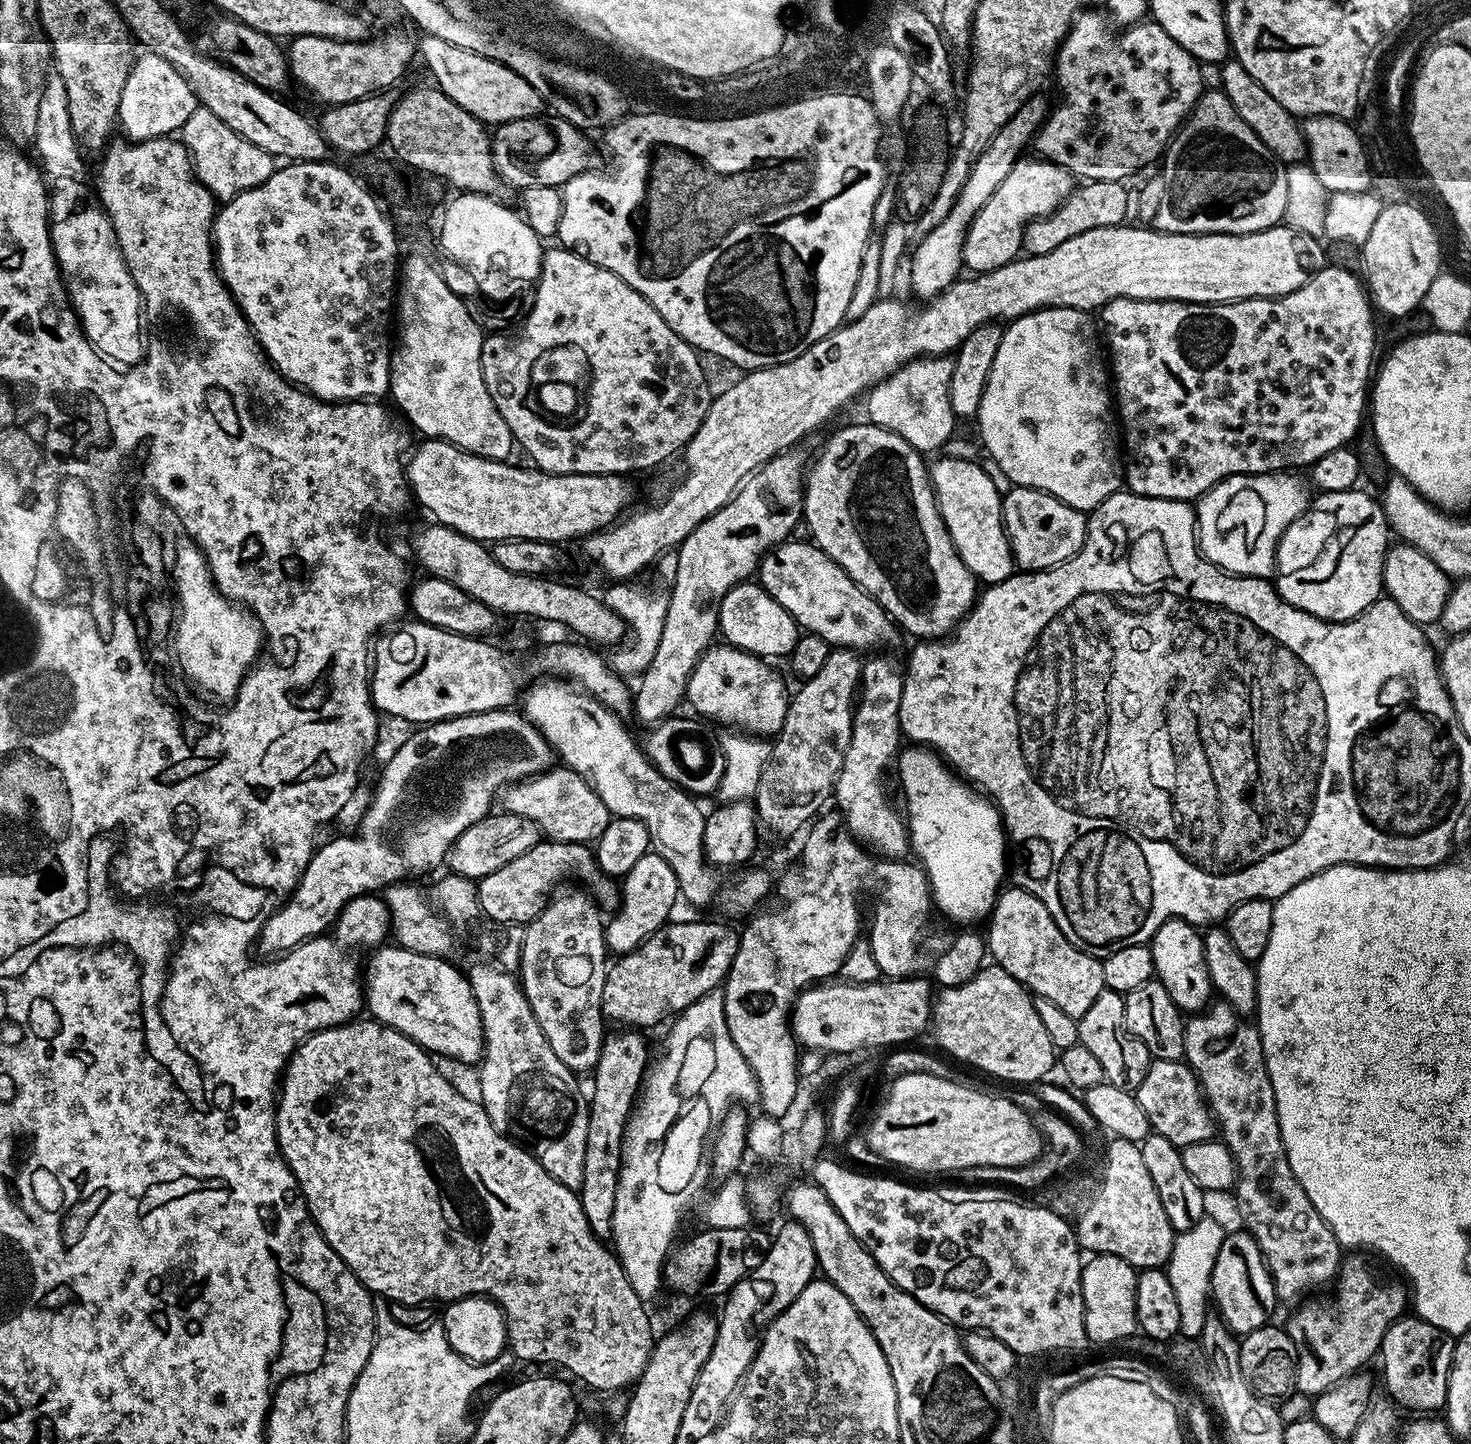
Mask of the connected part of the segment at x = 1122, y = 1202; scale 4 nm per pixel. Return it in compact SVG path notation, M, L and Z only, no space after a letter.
M1109 1139L1108 1153L1104 1156L1104 1185L1088 1201L1088 1207L1079 1213L1074 1224L1076 1239L1083 1251L1101 1256L1117 1256L1137 1270L1164 1268L1172 1257L1172 1244L1177 1238L1162 1210L1162 1198L1154 1190L1154 1182L1146 1171L1146 1161L1142 1158L1140 1144L1135 1140Z

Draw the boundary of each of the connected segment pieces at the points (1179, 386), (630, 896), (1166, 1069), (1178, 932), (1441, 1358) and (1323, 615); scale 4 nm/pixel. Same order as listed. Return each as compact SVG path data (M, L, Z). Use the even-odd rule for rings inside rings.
M1325 266L1320 271L1314 273L1298 290L1294 290L1285 296L1275 298L1257 298L1254 300L1233 300L1230 304L1187 304L1181 300L1135 300L1134 298L1122 298L1112 300L1105 304L1098 312L1098 324L1102 329L1103 339L1106 341L1106 348L1112 351L1110 356L1110 376L1114 381L1114 408L1118 413L1118 424L1124 427L1122 432L1122 476L1126 481L1127 491L1138 494L1139 496L1149 496L1150 498L1166 498L1167 500L1186 500L1189 502L1199 501L1204 493L1210 491L1215 484L1220 484L1228 479L1229 476L1262 476L1265 474L1280 474L1283 468L1304 468L1318 463L1326 454L1334 450L1351 445L1355 441L1362 425L1366 420L1366 401L1370 396L1370 377L1374 372L1372 359L1376 356L1376 320L1372 317L1374 313L1370 297L1362 283L1361 277L1355 271L1347 268L1337 268L1335 266Z
M650 850L638 858L633 869L622 878L618 909L613 913L613 920L607 921L604 930L607 951L612 954L632 952L640 947L645 936L653 936L663 928L668 922L671 905L678 891L677 875L661 855Z
M1153 1060L1146 1078L1142 1078L1142 1086L1136 1088L1134 1095L1138 1106L1142 1106L1146 1114L1149 1129L1157 1136L1170 1138L1170 1142L1174 1142L1181 1150L1194 1142L1206 1142L1217 1135L1218 1125L1204 1099L1204 1089L1187 1063Z
M1171 919L1152 935L1150 947L1154 954L1155 979L1159 980L1162 986L1166 986L1166 994L1170 994L1181 1013L1195 1014L1205 1011L1213 999L1214 989L1204 957L1203 935L1185 920Z
M1403 1316L1383 1335L1378 1353L1389 1394L1414 1410L1443 1409L1448 1400L1449 1370L1455 1339L1417 1316Z
M1350 487L1341 492L1320 492L1304 515L1290 522L1276 548L1276 592L1290 602L1290 606L1319 620L1353 620L1382 596L1384 556L1390 547L1388 519L1384 517L1384 509L1377 497L1375 500L1364 492L1356 491L1355 487Z

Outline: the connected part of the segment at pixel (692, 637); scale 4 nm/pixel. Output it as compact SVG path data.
M789 450L787 452L781 452L779 456L776 456L772 460L767 460L766 463L761 467L757 468L755 472L752 472L743 480L740 487L736 489L736 492L730 500L726 502L726 506L722 506L722 510L718 510L714 514L710 514L710 518L705 520L698 525L690 535L684 539L678 546L678 572L677 577L674 578L673 586L670 589L670 598L669 598L669 608L666 610L666 618L662 624L662 636L658 641L658 648L654 652L653 661L650 662L647 669L644 672L641 672L638 676L638 681L640 685L637 688L634 688L634 712L636 708L636 716L641 720L642 723L648 724L647 726L655 726L660 723L662 720L667 720L673 715L672 712L676 707L679 706L680 700L685 699L686 693L688 691L688 679L690 674L694 670L694 666L700 660L700 655L706 651L706 649L713 647L714 641L718 636L718 629L720 627L720 613L718 611L718 605L722 597L727 594L733 586L736 584L743 584L749 579L748 576L757 571L757 568L760 564L760 559L763 558L770 548L776 547L777 544L783 544L785 541L791 537L793 530L796 529L796 525L801 523L802 516L797 509L801 507L804 503L804 482L806 479L806 460L804 464L804 456L800 453L800 450Z

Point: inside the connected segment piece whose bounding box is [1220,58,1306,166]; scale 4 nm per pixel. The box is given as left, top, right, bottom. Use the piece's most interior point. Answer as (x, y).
(1279, 131)

